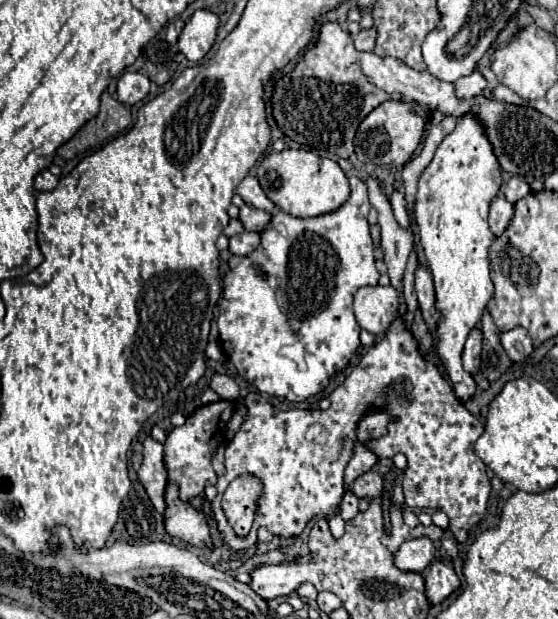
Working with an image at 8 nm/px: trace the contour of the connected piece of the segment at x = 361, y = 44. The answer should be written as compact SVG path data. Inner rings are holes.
M362 29L356 37L354 37L354 45L358 51L372 51L376 45L376 29Z

